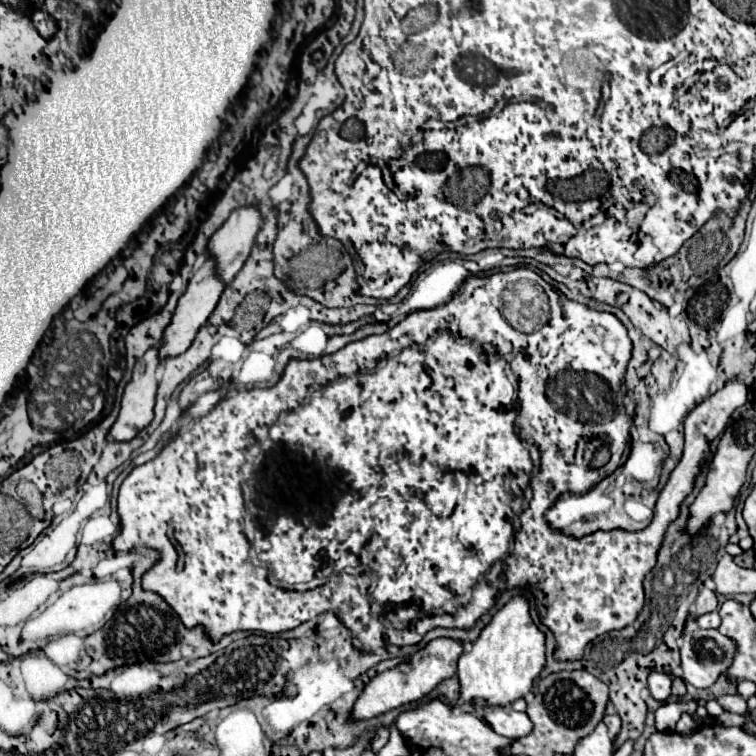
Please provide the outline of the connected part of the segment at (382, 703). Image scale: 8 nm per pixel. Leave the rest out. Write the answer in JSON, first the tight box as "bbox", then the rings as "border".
{"bbox":[353,638,463,718],"border":[[[435,638],[429,644],[425,644],[421,650],[417,650],[407,662],[397,664],[395,668],[377,674],[363,690],[363,694],[357,698],[353,708],[353,718],[373,718],[379,716],[391,708],[399,708],[403,704],[415,702],[429,694],[441,680],[457,674],[457,660],[463,652],[463,642],[457,638]]]}

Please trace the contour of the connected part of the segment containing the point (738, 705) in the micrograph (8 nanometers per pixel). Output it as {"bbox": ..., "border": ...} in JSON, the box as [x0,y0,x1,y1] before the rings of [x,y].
{"bbox":[717,694,747,714],"border":[[[725,694],[725,696],[719,696],[717,698],[717,702],[725,708],[725,710],[729,710],[729,712],[739,712],[739,714],[745,714],[747,712],[747,702],[743,700],[743,698],[739,698],[737,694]]]}

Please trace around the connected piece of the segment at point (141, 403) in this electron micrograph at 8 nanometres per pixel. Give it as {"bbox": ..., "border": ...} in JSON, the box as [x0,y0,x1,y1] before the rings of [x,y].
{"bbox":[109,348,161,442],"border":[[[149,348],[133,368],[133,378],[125,386],[121,398],[119,416],[109,432],[115,442],[129,442],[153,420],[153,404],[155,404],[155,370],[161,360],[157,358],[157,348]]]}

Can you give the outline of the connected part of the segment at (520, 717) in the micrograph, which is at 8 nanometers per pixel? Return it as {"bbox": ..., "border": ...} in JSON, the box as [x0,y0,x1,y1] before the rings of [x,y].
{"bbox":[473,700,531,738],"border":[[[473,700],[473,706],[483,710],[483,720],[505,738],[521,738],[531,732],[531,720],[525,712],[515,712],[511,706],[491,706],[485,700]]]}

